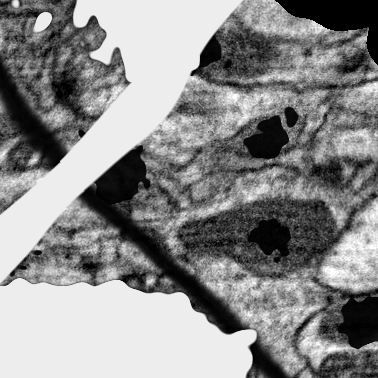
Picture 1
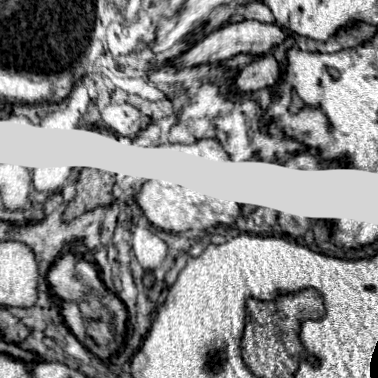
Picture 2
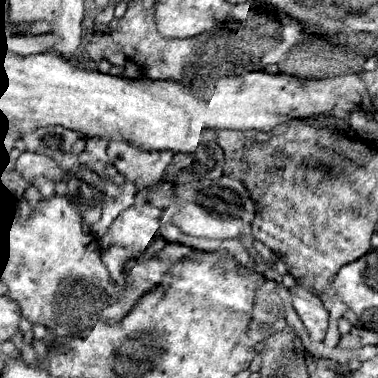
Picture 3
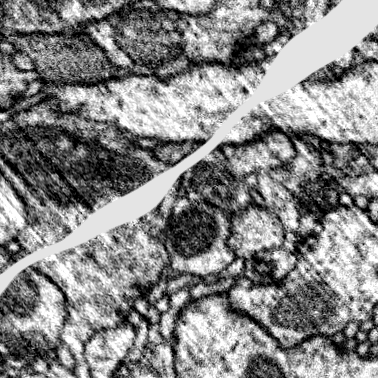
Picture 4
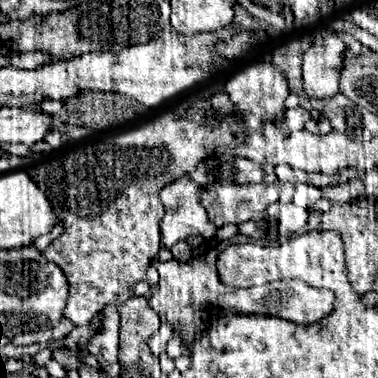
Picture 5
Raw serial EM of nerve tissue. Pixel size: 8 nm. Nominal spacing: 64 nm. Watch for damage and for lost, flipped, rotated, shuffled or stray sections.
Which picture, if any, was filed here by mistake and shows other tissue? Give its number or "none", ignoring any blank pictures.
2

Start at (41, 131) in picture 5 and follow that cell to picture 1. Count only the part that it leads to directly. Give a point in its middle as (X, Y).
(364, 144)

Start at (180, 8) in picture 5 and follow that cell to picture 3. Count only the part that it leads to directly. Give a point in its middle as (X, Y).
(191, 7)

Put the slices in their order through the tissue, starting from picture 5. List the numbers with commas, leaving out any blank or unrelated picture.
5, 1, 4, 3

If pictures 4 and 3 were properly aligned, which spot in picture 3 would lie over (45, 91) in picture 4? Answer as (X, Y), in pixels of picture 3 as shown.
(349, 91)

